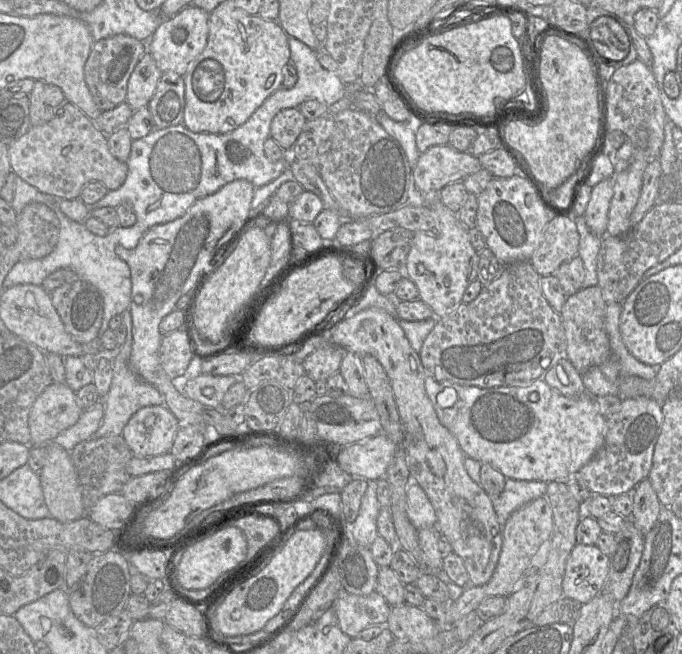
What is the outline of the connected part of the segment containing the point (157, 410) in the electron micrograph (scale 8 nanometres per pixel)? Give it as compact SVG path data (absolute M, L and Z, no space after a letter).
M165 405L137 410L122 431L122 437L136 457L170 452L180 422Z

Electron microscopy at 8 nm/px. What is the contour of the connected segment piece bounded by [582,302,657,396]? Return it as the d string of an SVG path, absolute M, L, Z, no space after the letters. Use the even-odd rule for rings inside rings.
M613 302L605 309L605 329L611 355L604 363L594 366L582 375L586 392L593 396L618 395L623 377L638 376L653 382L656 369L636 359L626 347L620 333L622 304Z

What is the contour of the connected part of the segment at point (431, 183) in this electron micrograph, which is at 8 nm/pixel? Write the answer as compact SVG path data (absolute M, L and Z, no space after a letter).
M450 145L428 148L413 169L414 183L425 196L435 196L446 185L463 181L482 168L478 157Z

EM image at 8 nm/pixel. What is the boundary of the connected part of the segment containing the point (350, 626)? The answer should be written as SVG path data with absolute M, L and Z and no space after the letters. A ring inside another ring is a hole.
M339 592L333 603L340 629L350 638L356 638L369 626L386 626L390 605L378 592L355 595Z

